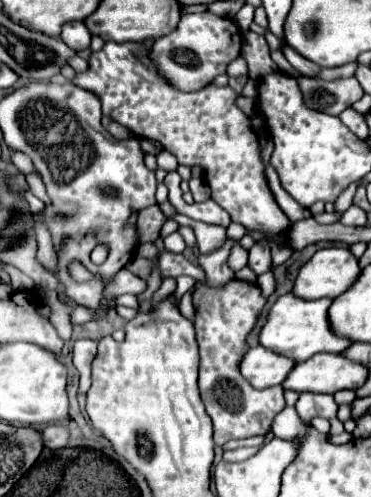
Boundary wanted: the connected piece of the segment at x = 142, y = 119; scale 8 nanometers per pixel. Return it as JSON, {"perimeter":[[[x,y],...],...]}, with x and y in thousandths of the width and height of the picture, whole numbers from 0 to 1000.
{"perimeter":[[[305,82],[283,87],[272,103],[245,107],[240,139],[208,147],[197,167],[251,183],[278,211],[278,231],[337,252],[358,272],[434,288],[488,332],[542,332],[553,364],[569,376],[569,400],[590,408],[633,449],[655,449],[671,465],[736,473],[741,485],[763,489],[752,469],[763,469],[784,445],[752,421],[720,376],[693,276],[671,235],[639,219],[639,187],[628,187],[623,175],[558,171],[526,187],[482,187],[423,151],[402,119],[402,99],[385,99],[375,87]]]}

